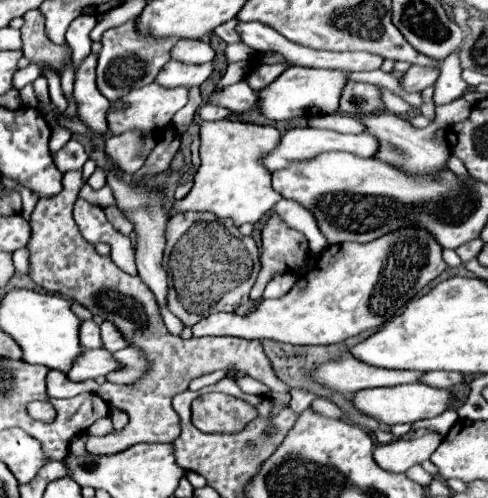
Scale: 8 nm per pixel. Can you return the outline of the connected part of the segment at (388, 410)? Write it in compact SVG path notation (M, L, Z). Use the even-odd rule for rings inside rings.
M414 382L414 384L400 384L400 386L392 386L392 388L366 388L366 390L358 390L356 394L350 396L350 404L370 416L376 418L382 424L412 424L416 420L422 418L434 418L438 414L442 414L450 404L452 404L452 394L448 390L438 390L438 388L430 388L426 384Z

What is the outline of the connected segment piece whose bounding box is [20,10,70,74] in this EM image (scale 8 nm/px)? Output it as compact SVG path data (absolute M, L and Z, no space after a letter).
M28 10L24 16L24 26L20 28L22 34L22 52L32 62L38 64L40 70L52 70L62 74L62 70L70 62L70 48L66 44L54 44L48 40L44 28L44 16L38 10Z

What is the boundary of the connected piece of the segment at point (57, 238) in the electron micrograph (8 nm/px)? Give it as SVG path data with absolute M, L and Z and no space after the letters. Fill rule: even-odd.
M68 172L64 174L64 192L36 204L30 216L32 238L26 246L30 252L28 276L46 292L66 296L68 300L88 308L92 314L112 322L128 340L128 346L136 346L150 364L150 368L134 384L102 384L98 388L98 396L108 404L118 404L118 408L128 414L130 422L122 432L110 432L100 438L88 436L88 454L110 456L116 452L124 452L132 444L140 442L172 442L176 436L180 436L180 418L172 408L172 398L188 390L192 378L210 374L214 370L244 372L246 376L266 384L272 392L286 392L288 386L276 380L276 374L272 372L272 366L264 356L260 340L228 336L182 340L180 336L174 336L166 330L150 288L138 276L128 276L126 272L122 272L110 256L100 256L94 246L88 244L78 232L72 218L72 208L82 184L82 172Z

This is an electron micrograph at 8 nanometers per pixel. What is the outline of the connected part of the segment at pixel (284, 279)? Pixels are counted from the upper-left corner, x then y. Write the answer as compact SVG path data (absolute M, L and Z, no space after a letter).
M278 272L276 276L270 278L270 282L268 282L266 290L264 290L264 298L280 298L280 296L284 296L292 288L294 282L296 282L296 274L280 274Z

